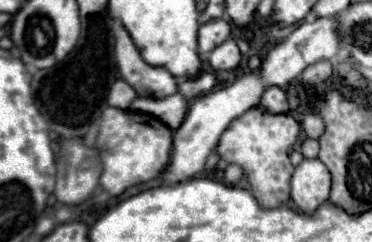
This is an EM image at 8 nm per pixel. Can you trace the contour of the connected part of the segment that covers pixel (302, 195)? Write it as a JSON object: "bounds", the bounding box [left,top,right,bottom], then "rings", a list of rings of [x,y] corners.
{"bounds":[290,158,332,214],"rings":[[[304,158],[294,170],[290,198],[300,212],[312,214],[328,200],[330,184],[332,176],[322,162]]]}

